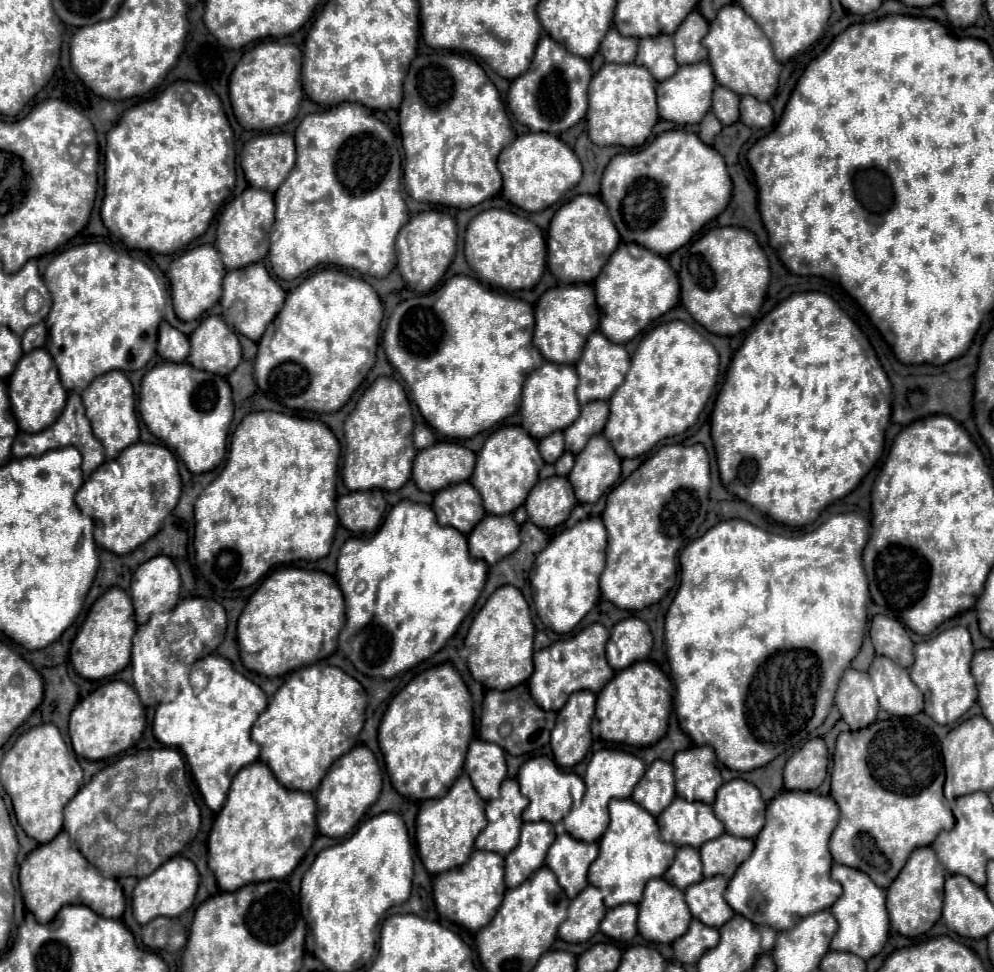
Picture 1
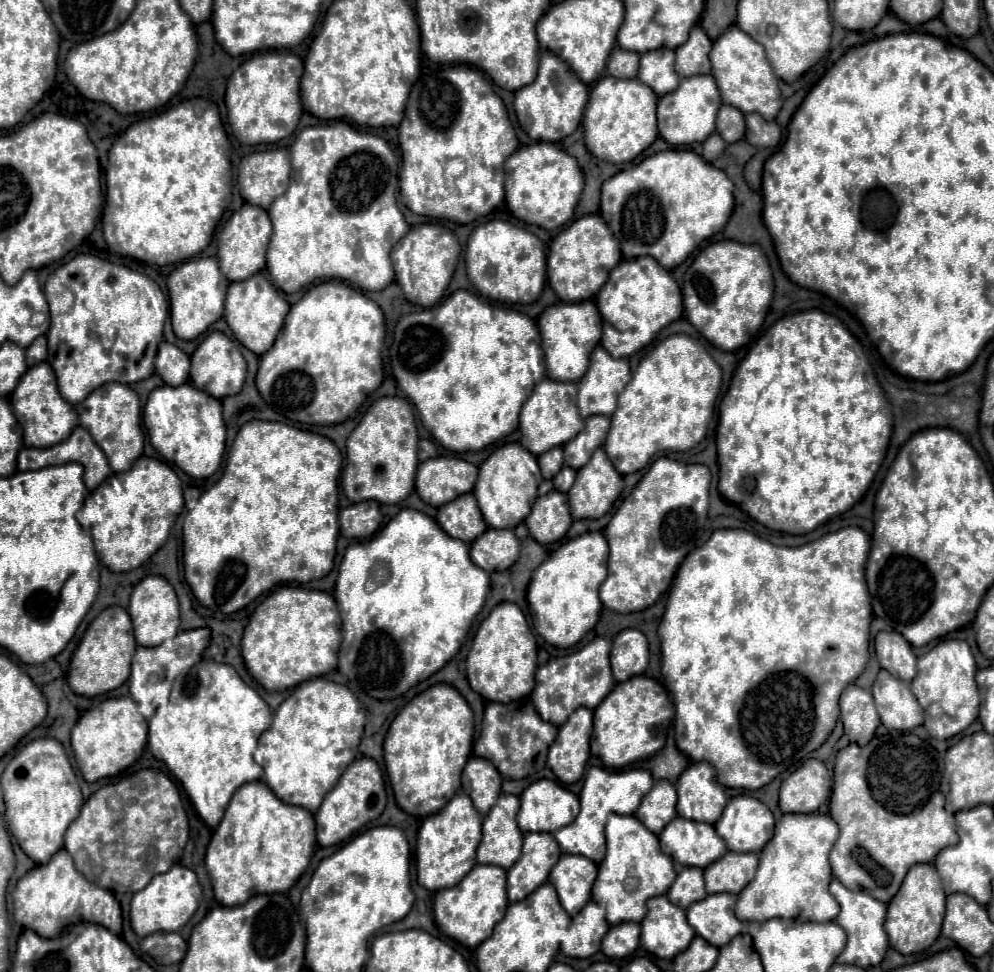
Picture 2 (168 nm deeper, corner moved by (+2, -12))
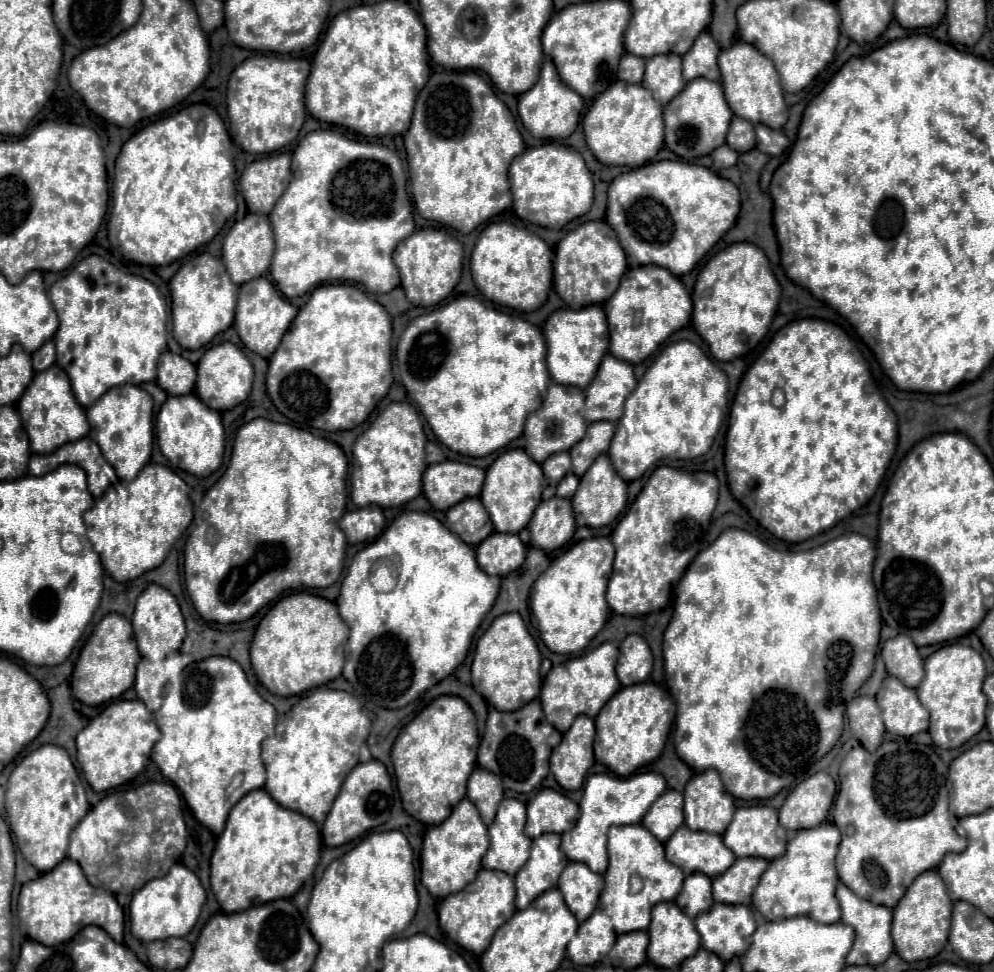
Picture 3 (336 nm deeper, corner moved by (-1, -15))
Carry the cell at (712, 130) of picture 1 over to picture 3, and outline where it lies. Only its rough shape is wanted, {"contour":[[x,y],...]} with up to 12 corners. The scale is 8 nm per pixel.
{"contour":[[730,146],[716,148],[712,168],[722,170],[736,164],[738,152]]}

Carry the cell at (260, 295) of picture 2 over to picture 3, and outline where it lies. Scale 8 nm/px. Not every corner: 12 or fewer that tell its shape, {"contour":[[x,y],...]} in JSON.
{"contour":[[266,278],[238,288],[234,328],[270,358],[298,314]]}

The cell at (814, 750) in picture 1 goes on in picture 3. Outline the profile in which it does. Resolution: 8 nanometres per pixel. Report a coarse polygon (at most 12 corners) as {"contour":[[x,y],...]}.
{"contour":[[828,772],[800,782],[780,808],[786,830],[826,820],[836,796]]}

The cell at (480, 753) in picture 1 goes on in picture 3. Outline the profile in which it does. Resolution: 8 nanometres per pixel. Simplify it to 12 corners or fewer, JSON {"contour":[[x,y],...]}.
{"contour":[[476,768],[468,780],[468,798],[484,824],[496,816],[504,798],[502,780]]}

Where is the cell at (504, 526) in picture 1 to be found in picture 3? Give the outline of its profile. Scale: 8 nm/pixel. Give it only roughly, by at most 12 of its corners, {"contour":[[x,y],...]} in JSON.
{"contour":[[492,532],[476,548],[484,572],[506,576],[524,564],[518,534]]}

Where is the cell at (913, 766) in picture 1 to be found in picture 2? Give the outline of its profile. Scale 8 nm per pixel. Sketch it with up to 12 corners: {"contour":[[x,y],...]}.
{"contour":[[931,745],[837,753],[833,877],[887,903],[959,843]]}

